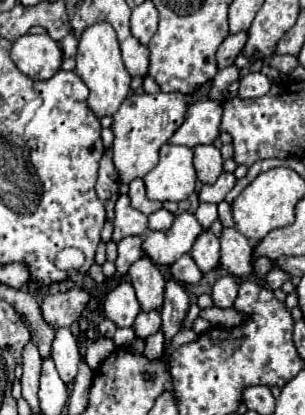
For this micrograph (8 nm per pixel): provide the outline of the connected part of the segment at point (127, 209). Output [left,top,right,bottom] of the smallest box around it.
[111,195,147,243]

